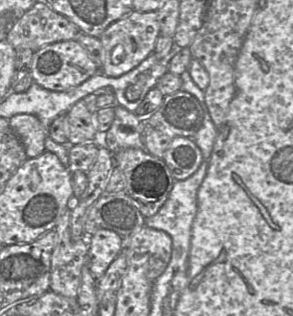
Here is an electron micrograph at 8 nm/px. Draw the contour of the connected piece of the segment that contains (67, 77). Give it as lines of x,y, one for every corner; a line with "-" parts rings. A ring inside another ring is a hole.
74,39
47,44
34,51
30,75
46,89
67,91
97,72
87,49

